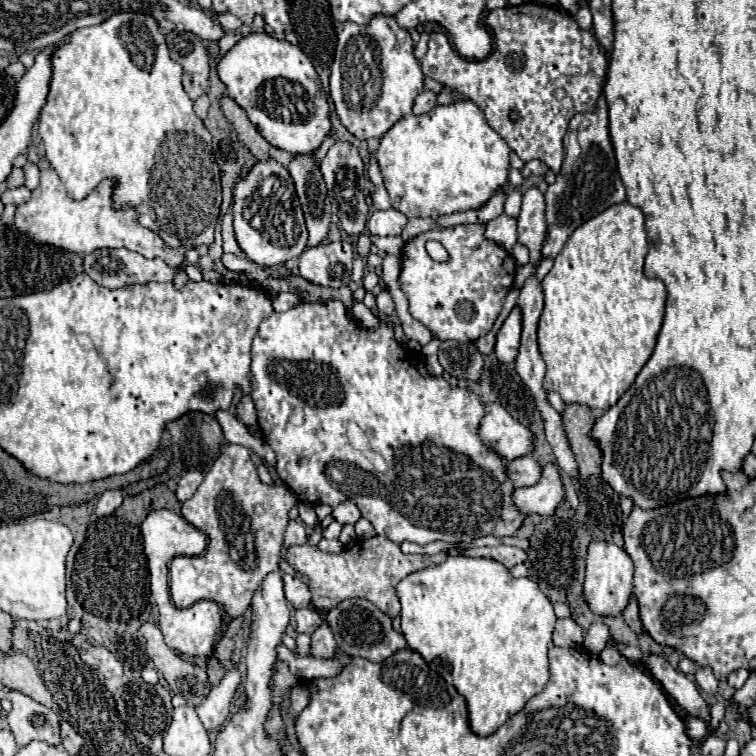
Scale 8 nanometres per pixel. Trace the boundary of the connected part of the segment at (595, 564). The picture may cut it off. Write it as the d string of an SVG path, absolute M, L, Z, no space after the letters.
M592 541L588 547L586 557L586 579L584 579L584 601L588 603L590 611L602 617L616 617L620 615L632 595L632 573L634 563L624 553L622 547L610 543L610 541Z

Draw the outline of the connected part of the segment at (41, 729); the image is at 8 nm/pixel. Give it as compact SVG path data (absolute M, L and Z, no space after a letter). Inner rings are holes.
M8 691L12 701L12 711L8 713L8 725L16 737L18 747L26 747L30 741L38 739L48 745L60 745L60 723L54 711L20 691Z

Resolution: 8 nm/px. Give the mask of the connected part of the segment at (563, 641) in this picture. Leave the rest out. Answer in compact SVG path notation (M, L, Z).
M558 619L554 627L554 645L558 647L580 647L582 629L574 619Z

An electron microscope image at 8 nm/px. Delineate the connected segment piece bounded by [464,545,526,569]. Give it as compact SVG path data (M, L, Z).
M508 545L474 547L474 549L464 551L464 555L470 555L470 557L488 557L488 559L494 559L494 561L502 563L508 569L512 569L514 565L526 561L526 553L520 547L508 547Z

